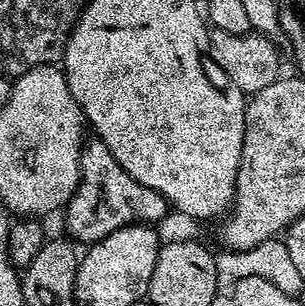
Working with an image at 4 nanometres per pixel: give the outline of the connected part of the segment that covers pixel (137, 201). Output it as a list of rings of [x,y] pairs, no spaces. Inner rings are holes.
[[[92,140],[84,145],[83,155],[79,158],[79,173],[79,187],[65,207],[67,230],[76,243],[99,242],[126,226],[159,224],[169,211],[167,199],[153,188],[133,180],[133,176],[129,176],[129,172],[117,164],[113,152],[109,152],[109,148],[101,141]]]

